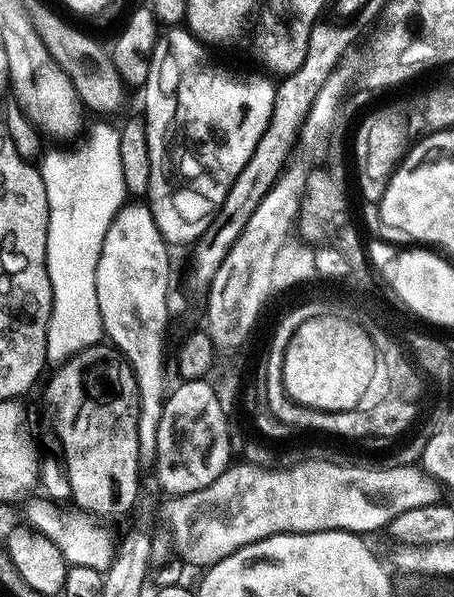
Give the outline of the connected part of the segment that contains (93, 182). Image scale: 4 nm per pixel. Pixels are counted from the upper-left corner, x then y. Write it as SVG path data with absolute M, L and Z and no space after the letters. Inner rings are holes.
M74 152L43 155L44 163L38 166L44 177L48 197L48 231L46 232L46 268L52 289L52 311L46 332L46 356L51 365L63 367L83 350L91 351L105 337L102 316L99 314L98 292L95 291L95 270L102 252L107 229L126 200L123 176L92 176L78 174L80 164L74 160Z

